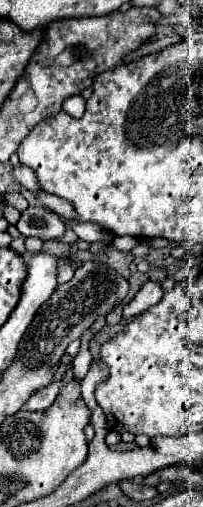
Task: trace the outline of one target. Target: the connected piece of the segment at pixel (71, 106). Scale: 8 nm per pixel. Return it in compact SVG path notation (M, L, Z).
M74 95L74 97L68 97L66 101L64 101L64 107L62 107L66 113L70 113L70 115L74 115L74 117L78 117L80 113L82 113L82 109L84 109L84 99L80 97L80 95Z

